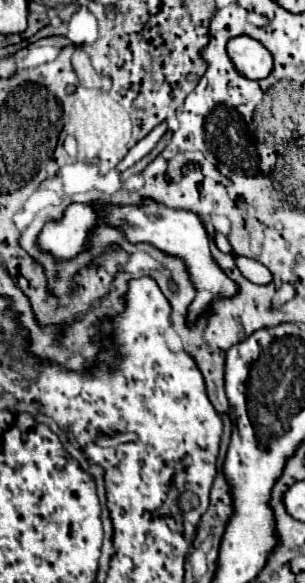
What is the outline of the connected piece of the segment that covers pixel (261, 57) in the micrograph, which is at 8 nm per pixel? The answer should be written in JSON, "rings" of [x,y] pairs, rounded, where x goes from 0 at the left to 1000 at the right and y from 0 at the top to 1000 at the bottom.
{"rings":[[[810,60],[757,67],[744,74],[744,91],[770,118],[810,136],[843,139],[843,136],[869,136],[889,125],[895,115],[889,91],[849,70]]]}

